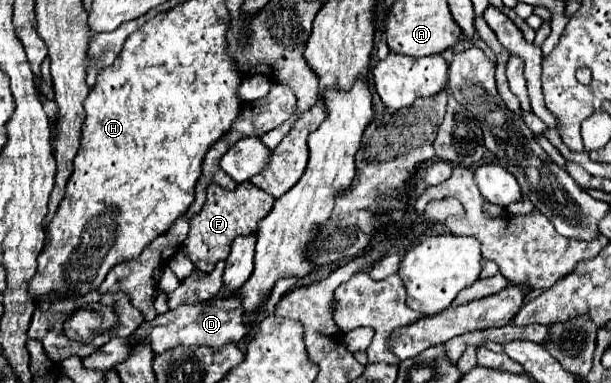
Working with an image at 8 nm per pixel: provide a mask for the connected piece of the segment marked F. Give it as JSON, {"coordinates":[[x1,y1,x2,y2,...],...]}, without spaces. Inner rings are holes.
{"coordinates":[[250,181,240,183,234,191,224,191,220,185,210,185,206,203,202,211,190,219,190,233,184,239,182,251,190,257,194,267,200,271,212,271,216,261,226,259,230,253,230,245,238,235,252,235,258,229,258,223,272,211,274,197,254,187]]}

